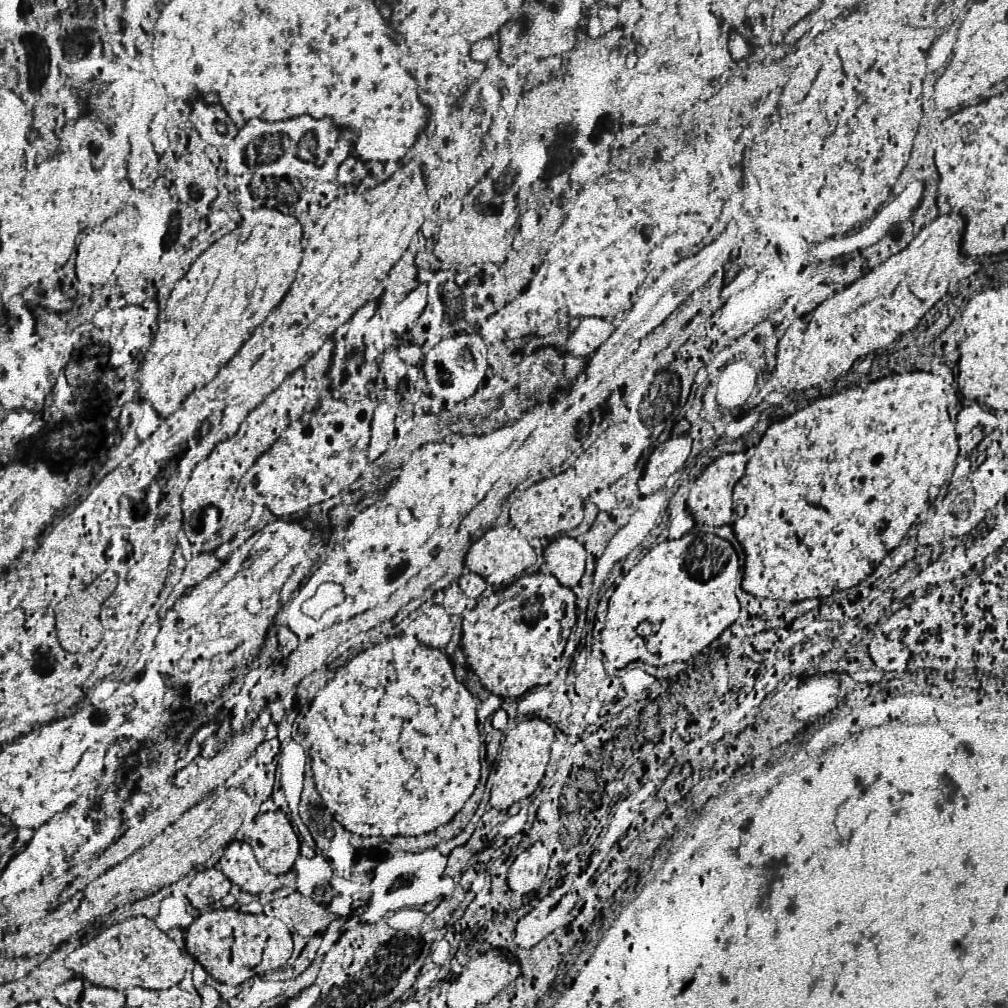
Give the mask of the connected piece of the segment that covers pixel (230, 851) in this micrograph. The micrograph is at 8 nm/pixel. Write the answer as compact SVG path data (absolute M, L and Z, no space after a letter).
M233 840L225 846L221 858L221 870L243 892L251 894L267 892L267 872L261 866L261 862L257 862L253 846L247 840Z

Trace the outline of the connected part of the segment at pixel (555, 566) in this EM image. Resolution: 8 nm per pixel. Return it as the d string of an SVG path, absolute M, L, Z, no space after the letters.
M559 536L545 550L545 564L561 584L573 588L585 574L587 550L579 538Z

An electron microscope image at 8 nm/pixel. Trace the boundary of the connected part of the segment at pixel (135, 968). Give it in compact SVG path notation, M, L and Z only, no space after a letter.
M131 916L99 932L87 944L77 948L67 958L67 966L93 984L105 984L125 992L135 986L163 990L177 986L185 978L187 958L179 944L163 932L155 920L149 920L147 916Z

